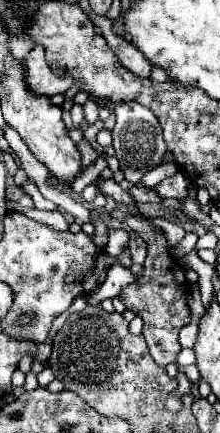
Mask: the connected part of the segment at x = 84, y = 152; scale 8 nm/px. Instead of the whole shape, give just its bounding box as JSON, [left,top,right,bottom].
[77,140,99,174]

